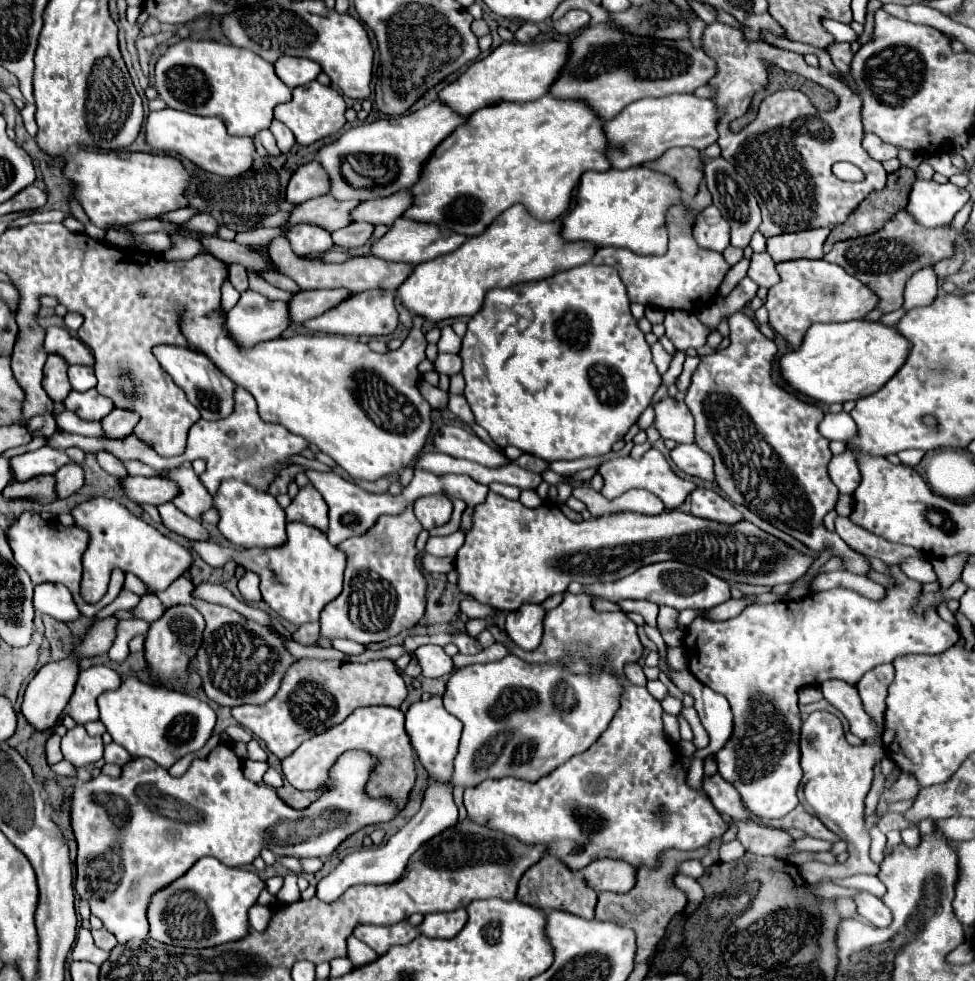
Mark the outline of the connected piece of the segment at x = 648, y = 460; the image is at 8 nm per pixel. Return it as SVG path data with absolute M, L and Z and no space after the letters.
M657 448L647 450L639 460L635 460L635 458L631 458L631 456L613 458L613 460L609 460L609 462L605 462L605 464L599 468L599 472L601 472L603 482L605 482L603 488L601 488L601 494L603 494L605 498L609 498L609 500L621 496L621 494L627 492L627 490L645 488L645 490L657 494L664 502L665 507L675 509L679 508L679 506L685 502L685 498L691 494L693 488L697 488L693 482L687 482L687 480L679 478L679 476L671 470L669 462L665 460L665 456L663 456Z

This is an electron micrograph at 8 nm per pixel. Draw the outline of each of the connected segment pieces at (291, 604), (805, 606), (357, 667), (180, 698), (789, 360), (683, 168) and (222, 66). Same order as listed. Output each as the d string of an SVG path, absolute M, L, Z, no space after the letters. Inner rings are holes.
M287 522L287 542L275 548L251 548L239 552L215 542L193 542L193 552L209 566L225 566L227 560L233 558L237 564L257 572L261 578L263 600L295 626L317 622L327 602L337 598L343 590L343 570L347 562L345 552L329 544L325 532L305 526L303 522Z
M891 566L889 576L897 582L897 586L893 590L887 590L887 596L881 602L867 600L845 588L833 588L825 592L811 592L809 596L797 602L753 604L745 608L739 616L729 618L725 622L715 622L697 616L687 626L683 648L687 648L689 654L691 674L711 690L723 694L733 710L733 738L727 742L725 748L717 752L719 774L737 788L745 806L755 816L783 818L799 804L799 688L819 684L829 678L839 678L855 686L857 678L861 678L877 664L887 664L907 654L937 654L957 644L959 632L951 624L941 620L935 610L929 610L925 616L917 616L911 612L911 606L917 600L917 594L921 592L921 584L909 580L897 566Z
M297 660L285 674L279 692L263 706L237 706L233 718L253 734L257 734L267 748L283 760L303 740L313 738L337 724L341 724L355 708L363 706L393 706L399 708L407 698L405 680L399 676L391 660L371 660L365 664L337 662L337 660Z
M135 676L123 678L117 690L103 692L97 702L101 722L113 742L121 744L131 756L147 756L163 768L171 768L179 758L201 750L215 726L215 712L203 700L163 686L151 686Z
M867 320L813 324L801 346L779 358L779 372L793 392L823 404L843 404L877 392L903 366L911 344L889 326Z
M689 148L667 150L661 158L647 162L643 166L673 178L673 182L689 196L697 194L697 186L703 178L703 158L697 150Z
M209 40L171 44L155 64L155 90L169 108L197 116L217 116L225 122L229 134L251 138L269 128L273 108L291 98L291 88L275 76L273 64L251 54L251 50Z

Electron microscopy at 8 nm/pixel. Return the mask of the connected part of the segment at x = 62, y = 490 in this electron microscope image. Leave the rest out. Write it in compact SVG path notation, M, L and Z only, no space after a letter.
M67 464L55 474L57 498L67 498L83 486L83 470L79 464Z

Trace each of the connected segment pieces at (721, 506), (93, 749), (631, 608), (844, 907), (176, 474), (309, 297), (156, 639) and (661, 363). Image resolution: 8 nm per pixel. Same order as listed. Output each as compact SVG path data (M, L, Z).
M697 488L691 494L691 514L697 518L721 522L721 524L737 524L743 520L743 514L723 496L713 490Z
M79 724L63 736L61 752L75 768L87 766L103 758L103 740L101 736L89 736L87 730Z
M621 600L621 602L617 602L617 606L623 612L639 612L649 626L657 628L657 610L659 608L655 604L645 602L645 600Z
M833 898L833 906L835 906L835 910L839 912L839 916L843 920L849 920L849 918L855 918L857 916L855 902L851 898Z
M181 466L173 470L161 470L161 472L163 472L163 478L169 478L177 482L177 486L181 486L181 494L173 498L173 504L181 512L199 520L199 516L211 508L211 494L205 490L205 486L201 484L201 480L193 470L187 470Z
M337 288L337 290L301 290L293 298L289 298L289 318L293 324L303 324L309 318L315 318L329 310L331 306L339 304L351 296L349 290Z
M173 606L165 610L161 618L151 622L145 636L145 658L151 666L151 674L157 678L181 678L187 672L189 660L195 658L201 646L201 634L205 628L203 616L193 606Z
M655 342L655 344L651 346L651 352L653 352L653 362L655 362L655 366L657 366L659 374L665 374L665 372L667 372L667 368L669 368L671 356L661 348L661 344L659 344L659 342Z

